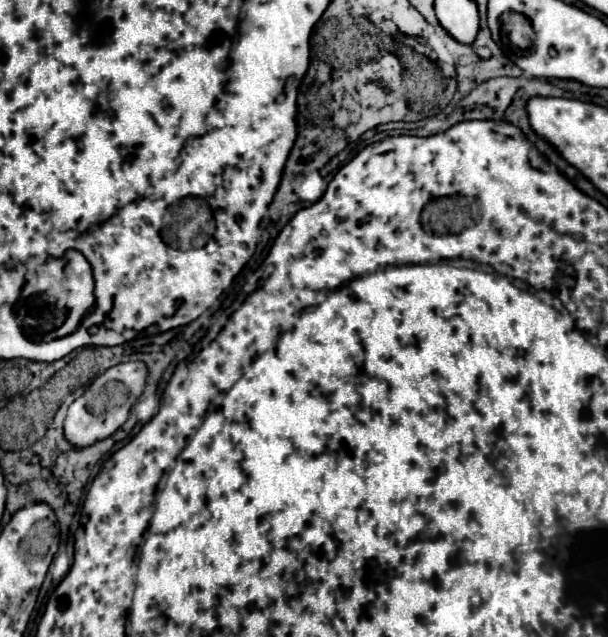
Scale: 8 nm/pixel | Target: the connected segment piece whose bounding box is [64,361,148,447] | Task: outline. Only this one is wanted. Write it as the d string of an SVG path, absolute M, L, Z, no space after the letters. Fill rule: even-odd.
M142 361L120 363L104 371L100 377L92 381L92 385L84 391L84 395L80 395L68 407L68 415L64 421L66 439L72 445L82 447L82 445L92 445L94 441L110 437L128 419L132 405L138 401L138 397L146 387L146 381L148 381L148 367Z

